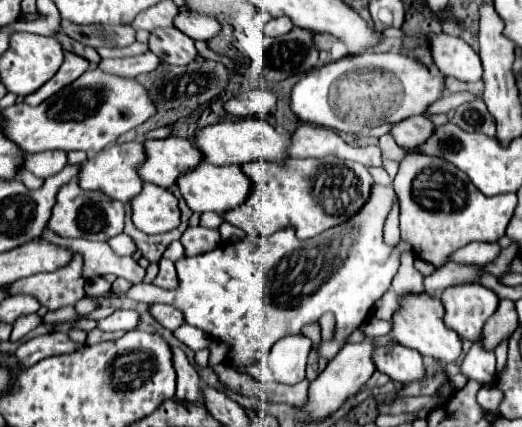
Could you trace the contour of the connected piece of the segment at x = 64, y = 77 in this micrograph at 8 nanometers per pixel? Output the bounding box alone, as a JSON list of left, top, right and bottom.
[25,52,89,106]

